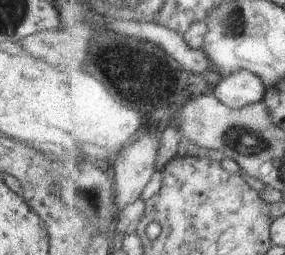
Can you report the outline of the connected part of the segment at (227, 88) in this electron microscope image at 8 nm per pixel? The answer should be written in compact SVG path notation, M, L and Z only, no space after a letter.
M239 70L231 75L222 76L212 91L229 108L240 109L263 101L266 86L254 72Z

